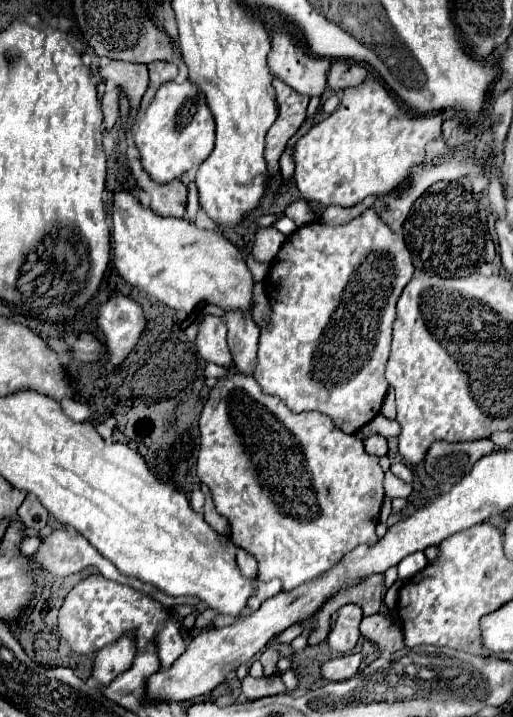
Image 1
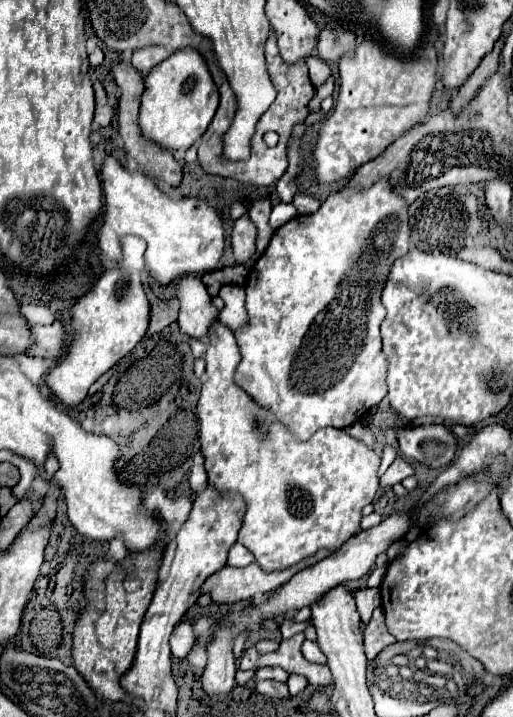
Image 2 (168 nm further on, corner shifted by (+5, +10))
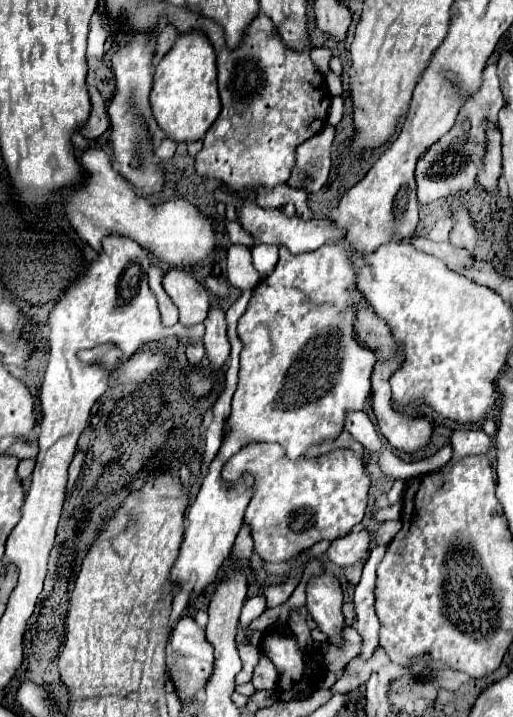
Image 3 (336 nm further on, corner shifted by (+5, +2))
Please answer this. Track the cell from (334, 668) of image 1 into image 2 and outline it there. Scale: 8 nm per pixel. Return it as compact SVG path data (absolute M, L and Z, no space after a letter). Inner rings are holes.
M304 640L302 644L302 654L308 662L316 662L316 664L326 664L326 654L320 650L320 646L312 640Z

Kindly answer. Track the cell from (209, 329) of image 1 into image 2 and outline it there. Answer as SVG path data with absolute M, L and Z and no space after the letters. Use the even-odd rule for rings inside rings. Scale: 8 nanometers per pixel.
M186 276L186 280L180 280L178 300L180 332L194 340L206 340L210 334L210 326L216 322L218 310L214 308L202 280L198 276Z

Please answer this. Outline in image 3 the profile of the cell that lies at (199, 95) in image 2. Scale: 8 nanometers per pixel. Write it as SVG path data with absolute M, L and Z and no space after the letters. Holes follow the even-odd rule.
M190 30L178 36L172 50L160 60L154 74L150 104L160 130L176 142L200 140L220 114L216 88L216 52L204 32Z

